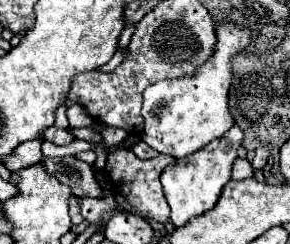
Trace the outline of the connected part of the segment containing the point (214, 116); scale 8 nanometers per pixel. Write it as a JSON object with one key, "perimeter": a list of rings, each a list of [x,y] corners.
{"perimeter":[[[223,23],[217,29],[217,49],[209,63],[205,63],[195,75],[173,81],[159,81],[149,85],[143,93],[141,115],[145,129],[141,139],[163,155],[183,159],[203,149],[213,139],[219,139],[233,127],[233,117],[227,107],[227,93],[231,85],[231,57],[249,45],[249,31],[231,23]]]}

